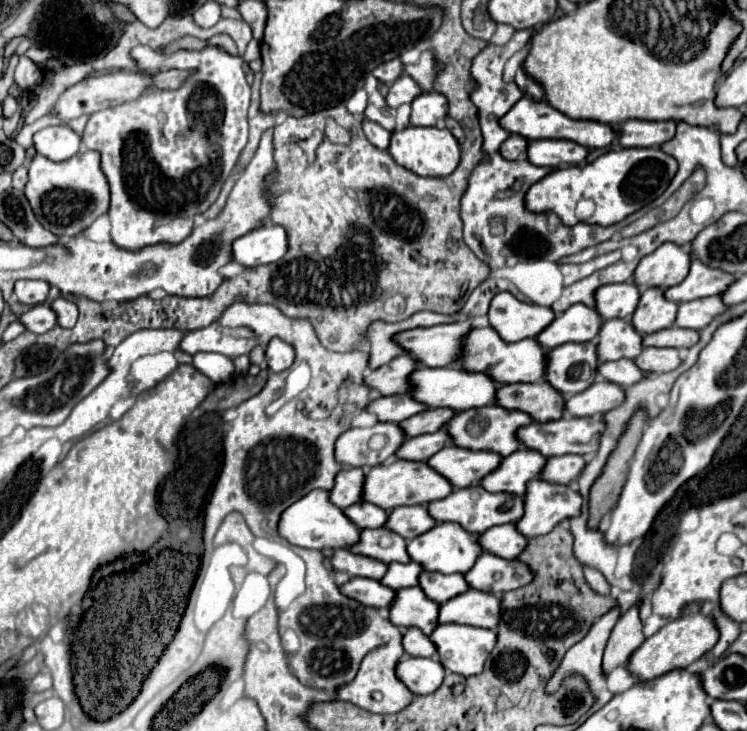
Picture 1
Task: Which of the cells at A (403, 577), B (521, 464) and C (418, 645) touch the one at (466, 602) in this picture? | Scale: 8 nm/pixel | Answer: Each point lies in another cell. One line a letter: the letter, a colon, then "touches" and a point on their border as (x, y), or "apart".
A: apart
B: apart
C: apart

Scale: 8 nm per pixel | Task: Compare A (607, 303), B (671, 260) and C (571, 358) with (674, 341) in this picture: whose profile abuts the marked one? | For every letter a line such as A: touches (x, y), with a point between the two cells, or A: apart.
A: apart
B: apart
C: apart

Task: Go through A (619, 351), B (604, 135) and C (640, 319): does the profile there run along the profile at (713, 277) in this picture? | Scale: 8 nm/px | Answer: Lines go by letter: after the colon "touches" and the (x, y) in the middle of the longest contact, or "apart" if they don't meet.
A: apart
B: apart
C: touches (669, 299)

